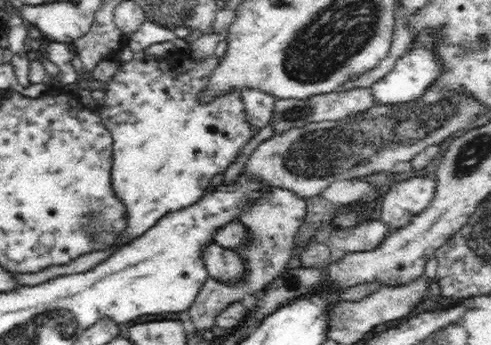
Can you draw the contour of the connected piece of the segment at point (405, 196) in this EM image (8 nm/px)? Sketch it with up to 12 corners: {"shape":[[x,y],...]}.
{"shape":[[430,177],[392,184],[382,219],[408,226],[436,196]]}

